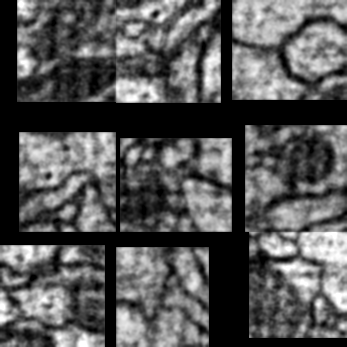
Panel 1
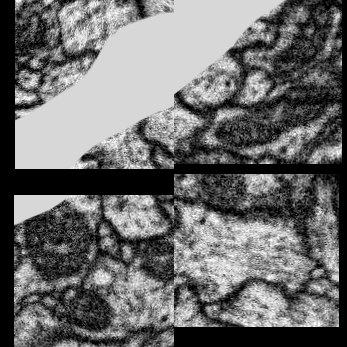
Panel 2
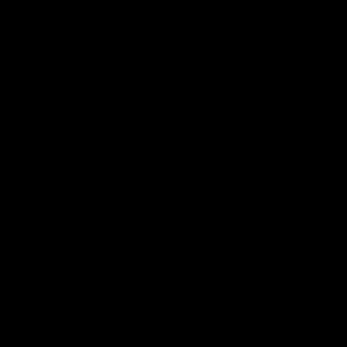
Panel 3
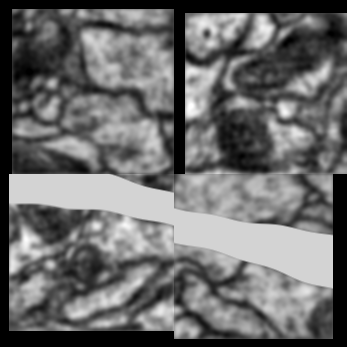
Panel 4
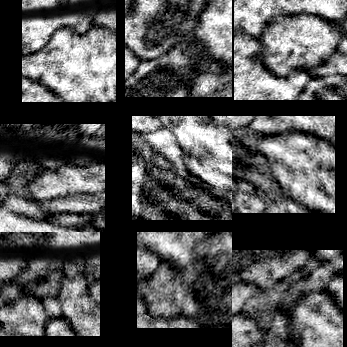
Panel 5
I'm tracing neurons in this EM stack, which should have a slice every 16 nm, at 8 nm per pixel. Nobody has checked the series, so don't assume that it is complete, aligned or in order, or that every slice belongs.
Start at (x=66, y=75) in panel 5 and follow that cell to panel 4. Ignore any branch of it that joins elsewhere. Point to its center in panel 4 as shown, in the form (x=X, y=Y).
(x=298, y=301)

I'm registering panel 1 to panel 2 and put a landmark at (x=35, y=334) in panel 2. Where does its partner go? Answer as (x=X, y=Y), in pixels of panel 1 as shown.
(x=254, y=200)

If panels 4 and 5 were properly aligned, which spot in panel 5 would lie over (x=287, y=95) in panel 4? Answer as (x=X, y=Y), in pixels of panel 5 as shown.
(x=241, y=284)

